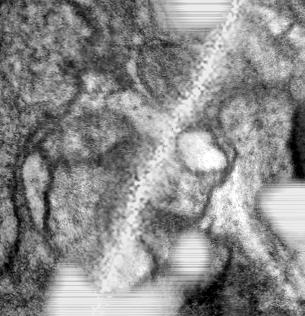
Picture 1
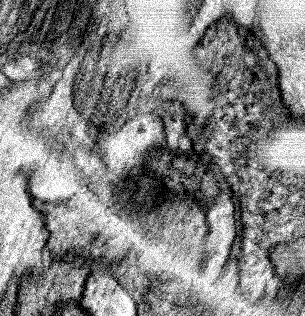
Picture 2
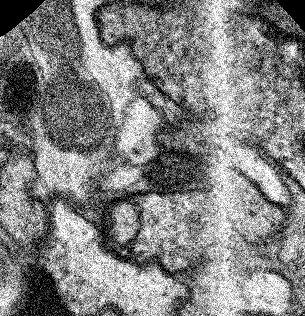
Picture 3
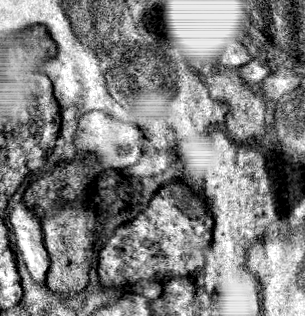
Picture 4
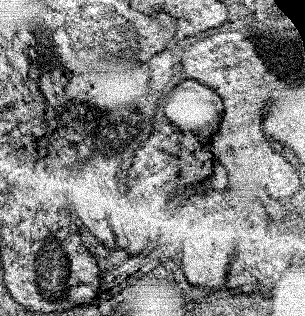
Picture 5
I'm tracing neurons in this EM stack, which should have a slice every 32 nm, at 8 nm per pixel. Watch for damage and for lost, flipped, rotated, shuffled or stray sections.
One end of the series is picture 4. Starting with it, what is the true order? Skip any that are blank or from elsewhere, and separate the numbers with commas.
4, 3, 2, 1, 5

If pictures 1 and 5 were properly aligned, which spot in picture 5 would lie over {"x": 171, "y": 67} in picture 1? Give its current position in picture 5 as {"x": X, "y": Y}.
{"x": 97, "y": 32}

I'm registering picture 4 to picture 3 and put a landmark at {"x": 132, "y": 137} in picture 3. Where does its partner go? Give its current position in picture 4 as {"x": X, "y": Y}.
{"x": 122, "y": 135}

